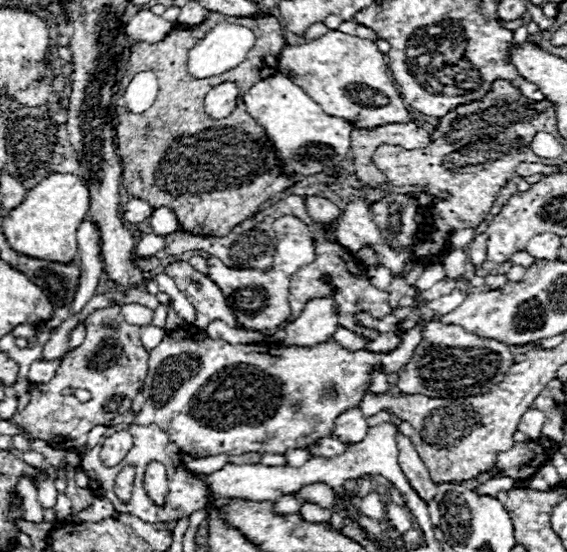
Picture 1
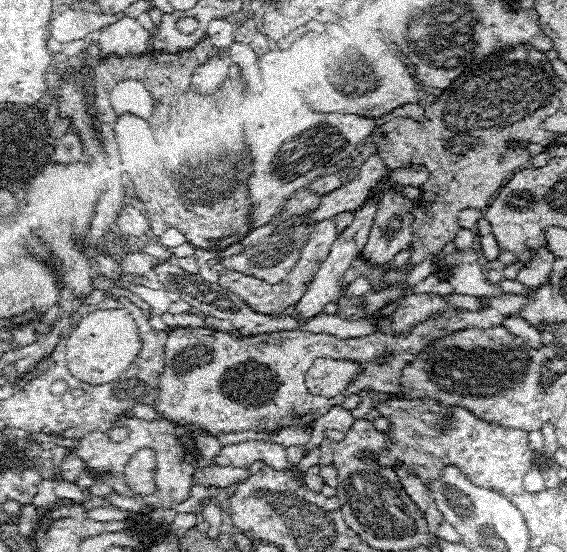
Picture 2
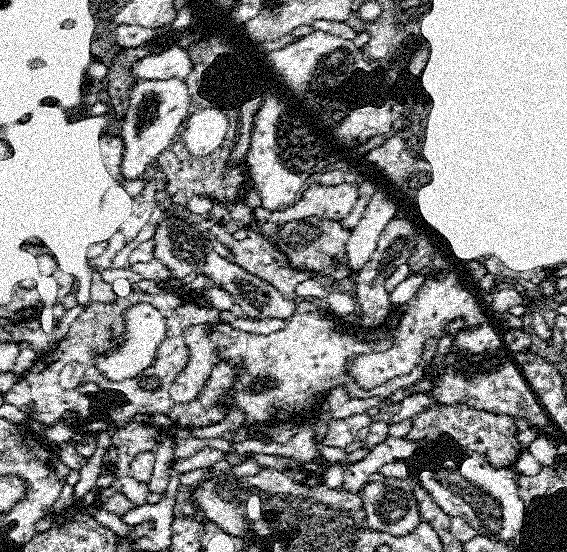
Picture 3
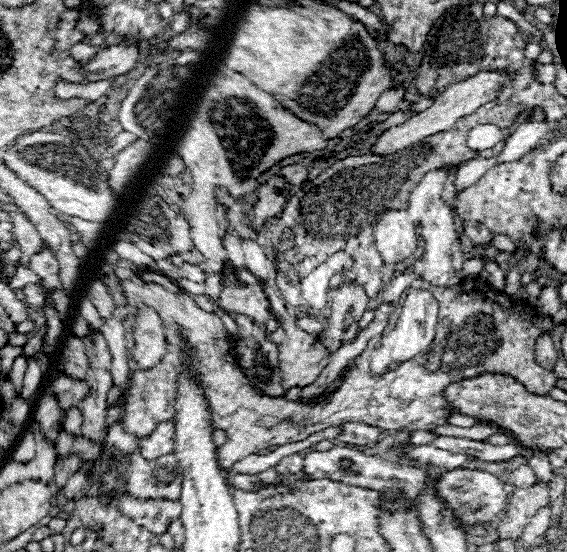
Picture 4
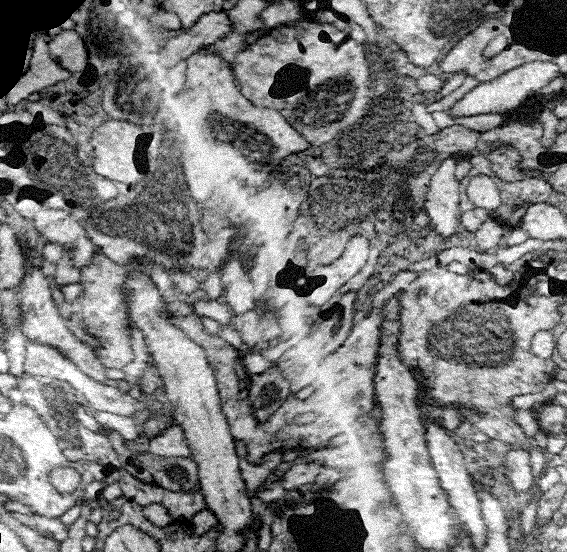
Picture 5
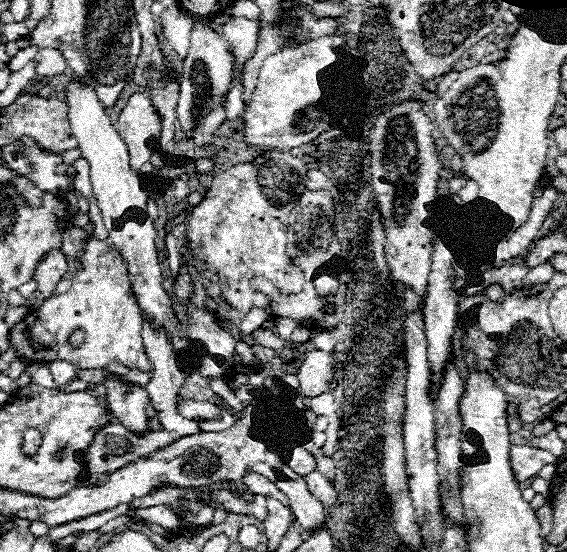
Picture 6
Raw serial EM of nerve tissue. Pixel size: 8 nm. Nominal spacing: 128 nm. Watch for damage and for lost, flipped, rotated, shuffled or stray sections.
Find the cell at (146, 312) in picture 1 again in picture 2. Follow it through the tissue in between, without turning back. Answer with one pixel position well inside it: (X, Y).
(186, 320)

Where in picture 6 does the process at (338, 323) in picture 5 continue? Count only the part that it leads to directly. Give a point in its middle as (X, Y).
(316, 370)

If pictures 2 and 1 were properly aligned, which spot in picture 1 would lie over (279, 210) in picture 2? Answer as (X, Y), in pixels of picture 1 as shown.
(265, 203)

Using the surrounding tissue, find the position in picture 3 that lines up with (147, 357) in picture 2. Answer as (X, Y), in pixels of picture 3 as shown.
(155, 351)

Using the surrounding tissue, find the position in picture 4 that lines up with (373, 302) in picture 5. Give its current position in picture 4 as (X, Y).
(375, 319)

